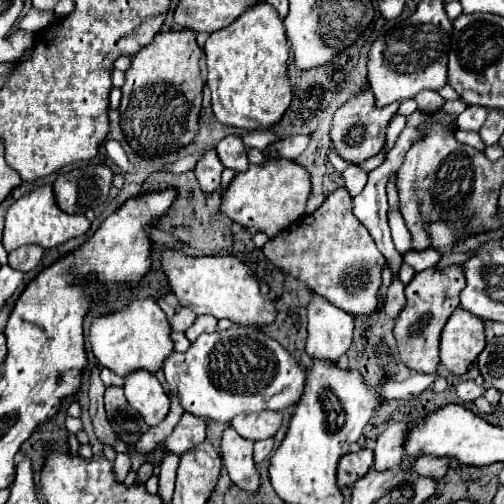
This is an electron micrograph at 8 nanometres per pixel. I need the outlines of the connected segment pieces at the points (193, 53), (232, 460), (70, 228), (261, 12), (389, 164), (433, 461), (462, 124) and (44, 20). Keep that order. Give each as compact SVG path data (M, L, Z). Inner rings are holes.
M192 29L158 33L150 45L140 49L132 57L132 67L126 71L126 83L122 87L120 105L120 125L126 135L128 145L146 157L162 157L188 145L198 133L198 113L202 107L202 73L200 73L202 49L196 43L196 33Z
M228 427L222 435L222 459L232 483L248 493L258 491L260 477L256 471L256 463L252 459L252 441L240 437L232 427Z
M42 185L34 189L30 195L18 199L6 213L6 227L4 227L4 239L2 245L6 251L14 251L22 245L40 245L42 249L52 249L56 245L66 243L68 239L86 235L90 229L90 221L84 215L68 215L58 209L54 201L54 193L50 185Z
M262 1L250 7L246 13L242 13L230 27L212 33L210 39L206 41L204 55L208 63L206 85L212 91L212 109L220 123L256 131L256 129L270 129L284 117L292 101L292 87L290 87L288 65L286 65L290 57L290 45L288 45L284 23L272 5Z
M406 127L406 129L400 133L400 137L398 137L394 149L388 153L386 161L384 161L380 167L376 167L374 171L368 173L368 183L366 183L364 191L362 191L358 197L354 197L354 215L356 215L358 221L368 229L368 233L374 237L378 249L380 249L382 255L386 257L386 263L388 263L392 275L398 275L400 265L402 265L404 261L402 261L402 253L400 253L400 251L394 247L394 243L392 243L392 235L390 235L390 227L388 227L388 217L386 217L386 211L388 211L388 201L386 201L386 181L388 181L390 175L394 175L394 173L400 169L400 165L402 165L402 161L404 161L404 153L408 151L408 147L412 147L412 143L420 141L422 137L424 137L424 129L412 129L412 127Z
M424 455L424 457L420 457L414 465L412 465L412 469L418 473L420 471L420 475L430 475L430 477L434 477L434 479L440 479L440 477L444 477L446 473L448 473L448 467L450 467L450 459L440 459L440 457L436 457L436 455Z
M468 105L460 115L458 115L458 129L462 131L478 131L486 119L486 109L480 105Z
M32 6L20 22L19 28L28 32L39 31L47 27L53 21L54 16L53 11L40 11Z

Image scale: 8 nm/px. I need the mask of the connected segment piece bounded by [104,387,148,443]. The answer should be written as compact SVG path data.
M108 387L106 395L106 415L108 423L112 425L112 431L122 439L124 443L136 443L148 429L144 419L128 405L124 391L120 387Z

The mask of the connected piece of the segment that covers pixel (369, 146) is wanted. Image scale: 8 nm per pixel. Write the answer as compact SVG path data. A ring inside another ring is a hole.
M360 91L352 95L336 113L332 119L332 129L330 129L330 139L332 147L338 151L338 155L348 161L348 163L362 163L374 155L378 155L386 143L386 127L396 115L400 103L392 103L390 107L376 107L374 95L370 91Z

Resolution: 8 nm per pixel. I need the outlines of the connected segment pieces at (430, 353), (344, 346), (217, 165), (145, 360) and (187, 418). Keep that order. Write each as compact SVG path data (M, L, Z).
M448 265L448 267L430 267L414 275L410 285L406 287L406 307L396 319L394 337L398 345L398 353L408 369L418 373L436 373L440 357L438 357L438 343L440 333L452 315L452 311L460 305L460 291L464 289L464 269L462 265Z
M314 295L308 307L308 357L336 363L352 345L352 331L352 315Z
M210 149L204 155L204 159L196 165L196 169L194 169L194 173L198 177L198 183L200 183L200 187L202 187L202 191L206 195L214 193L220 187L220 175L222 175L222 171L224 171L224 165L220 163L216 151Z
M154 299L132 301L120 313L112 313L92 321L90 343L96 359L102 367L108 367L118 377L128 377L138 369L156 373L162 369L170 353L174 353L174 343L170 339L170 325L166 313Z
M184 413L182 419L176 423L174 431L166 437L164 445L172 453L182 455L184 451L192 449L196 443L202 443L204 439L206 439L206 419Z

